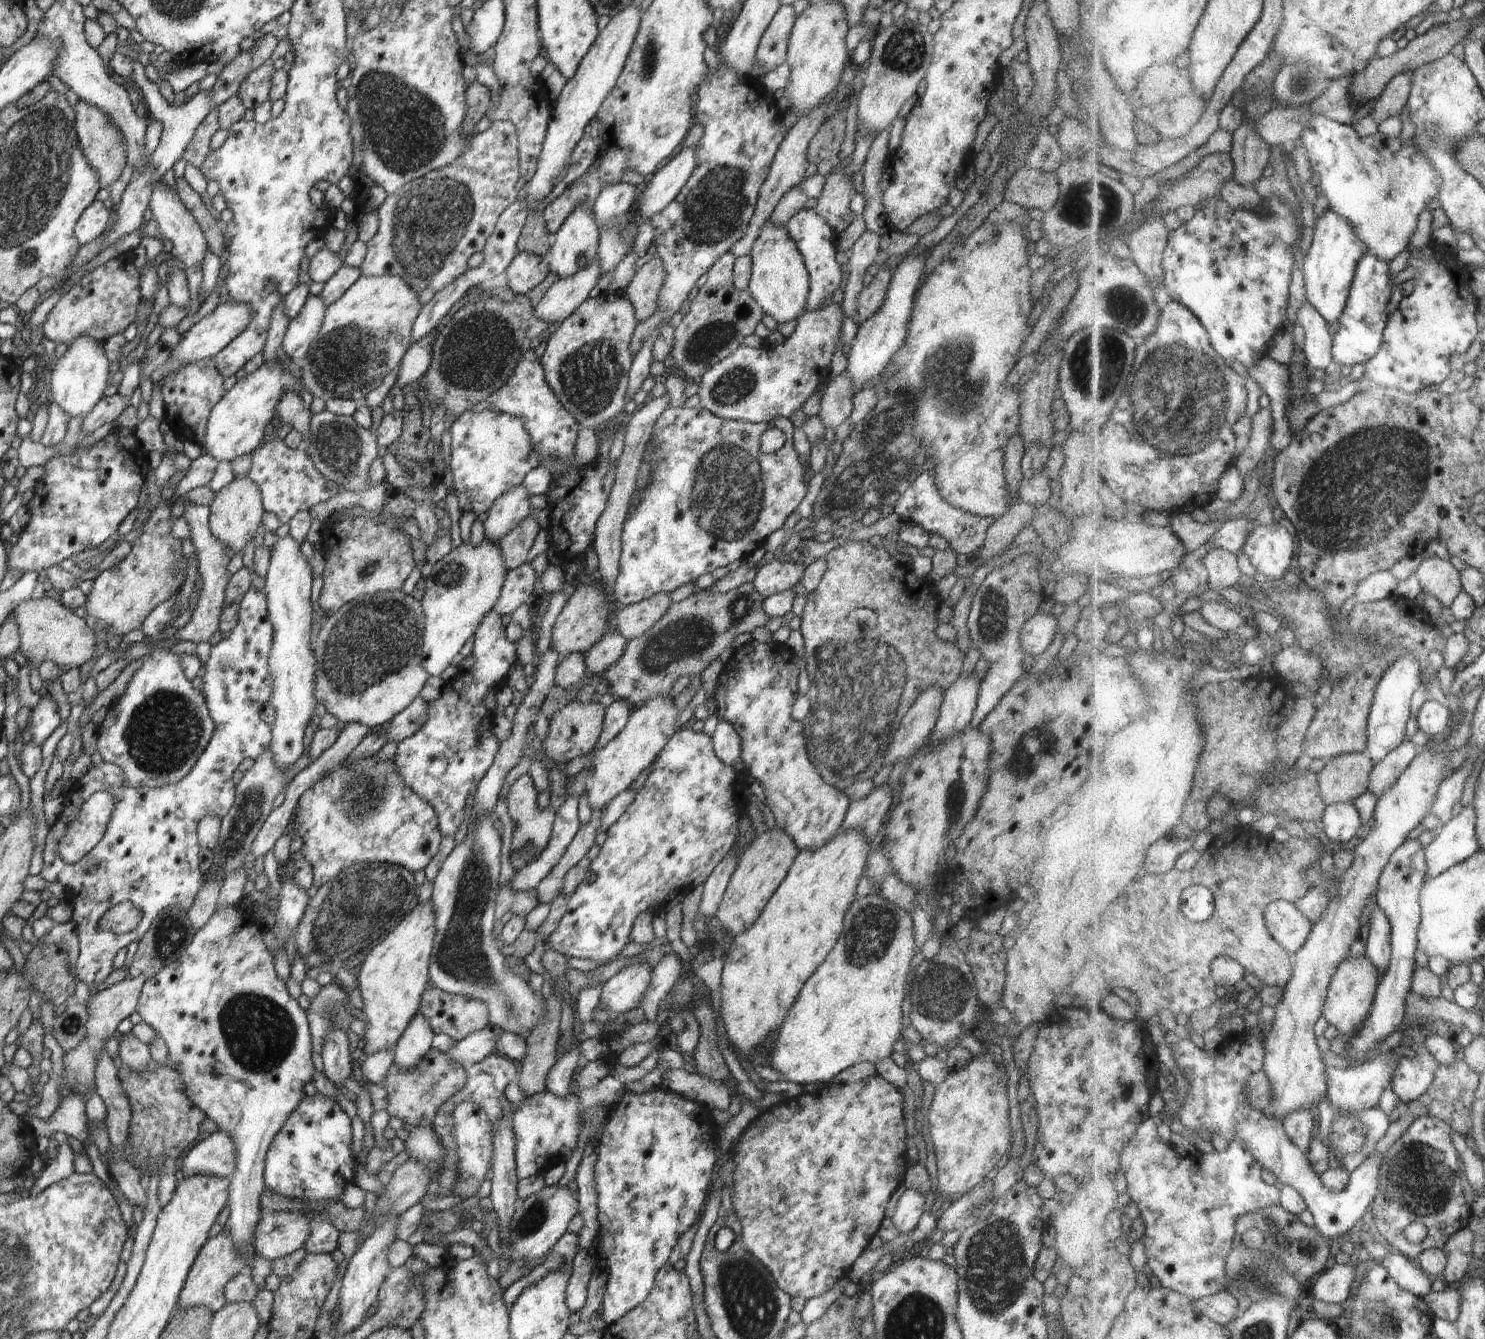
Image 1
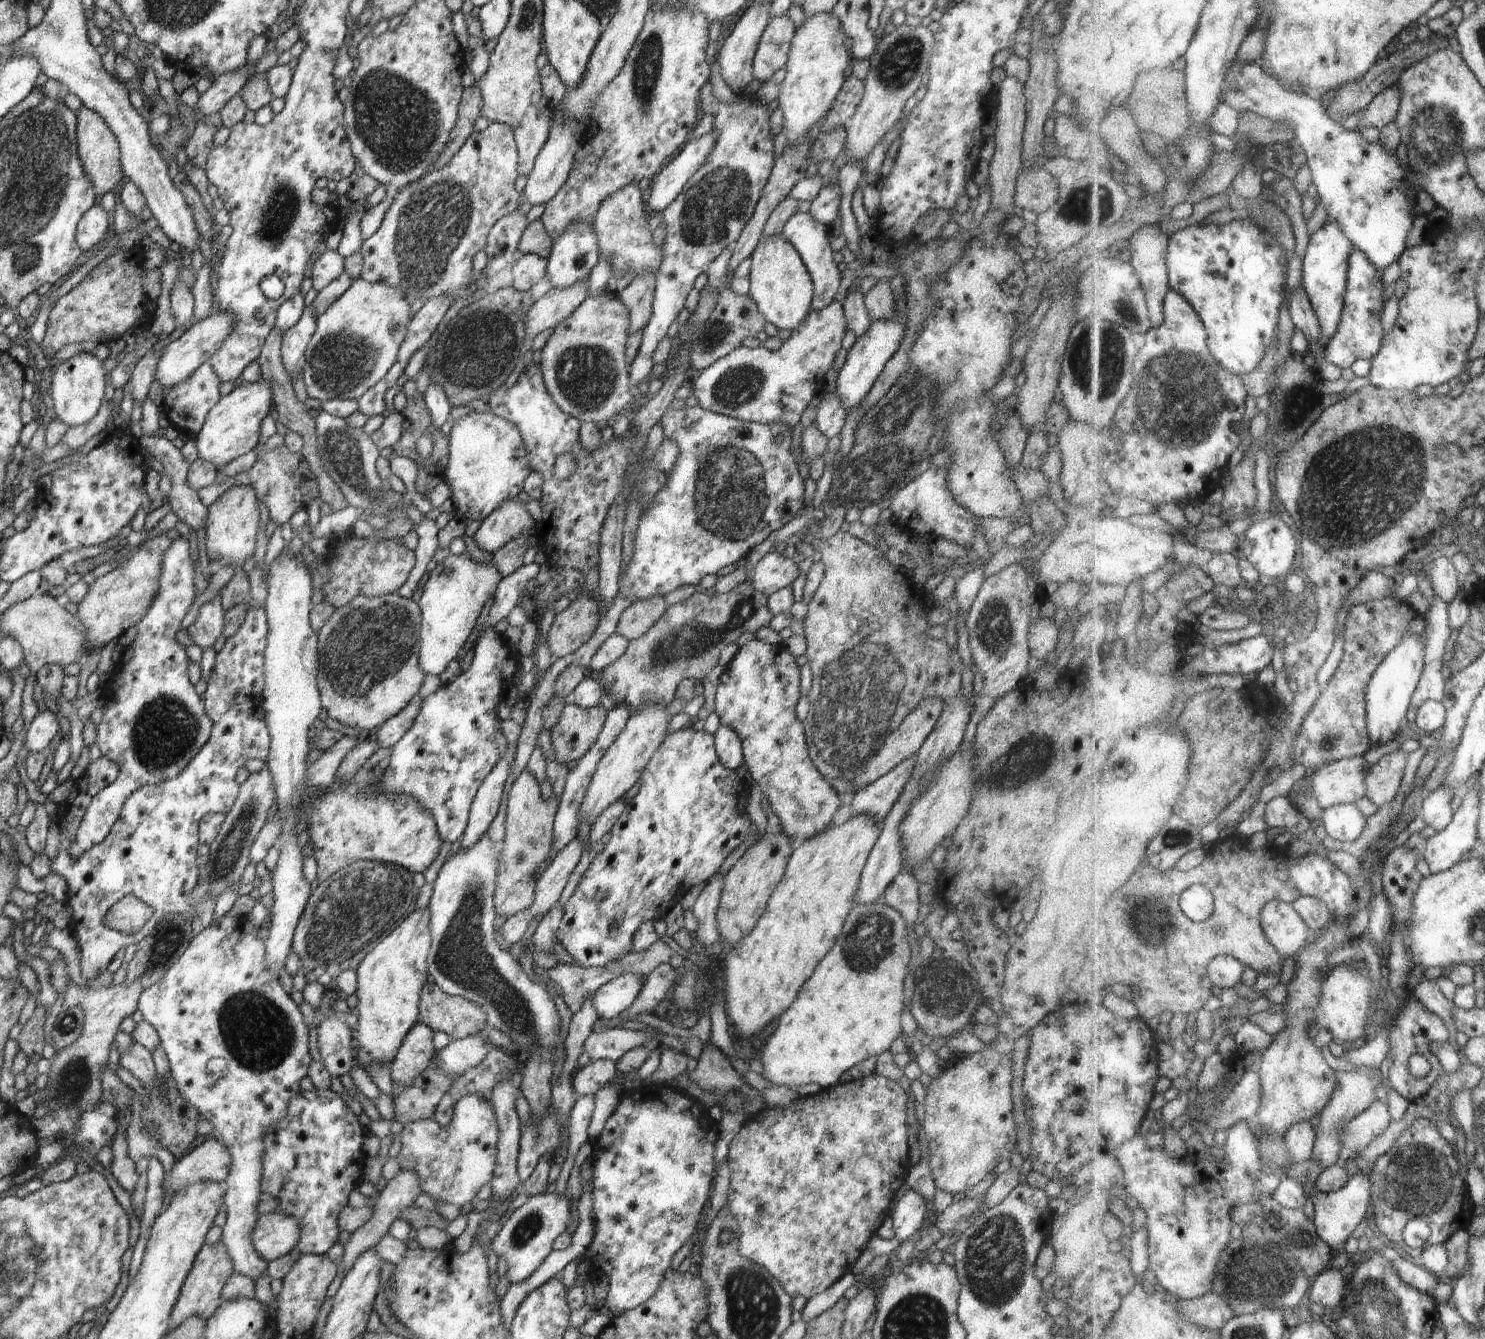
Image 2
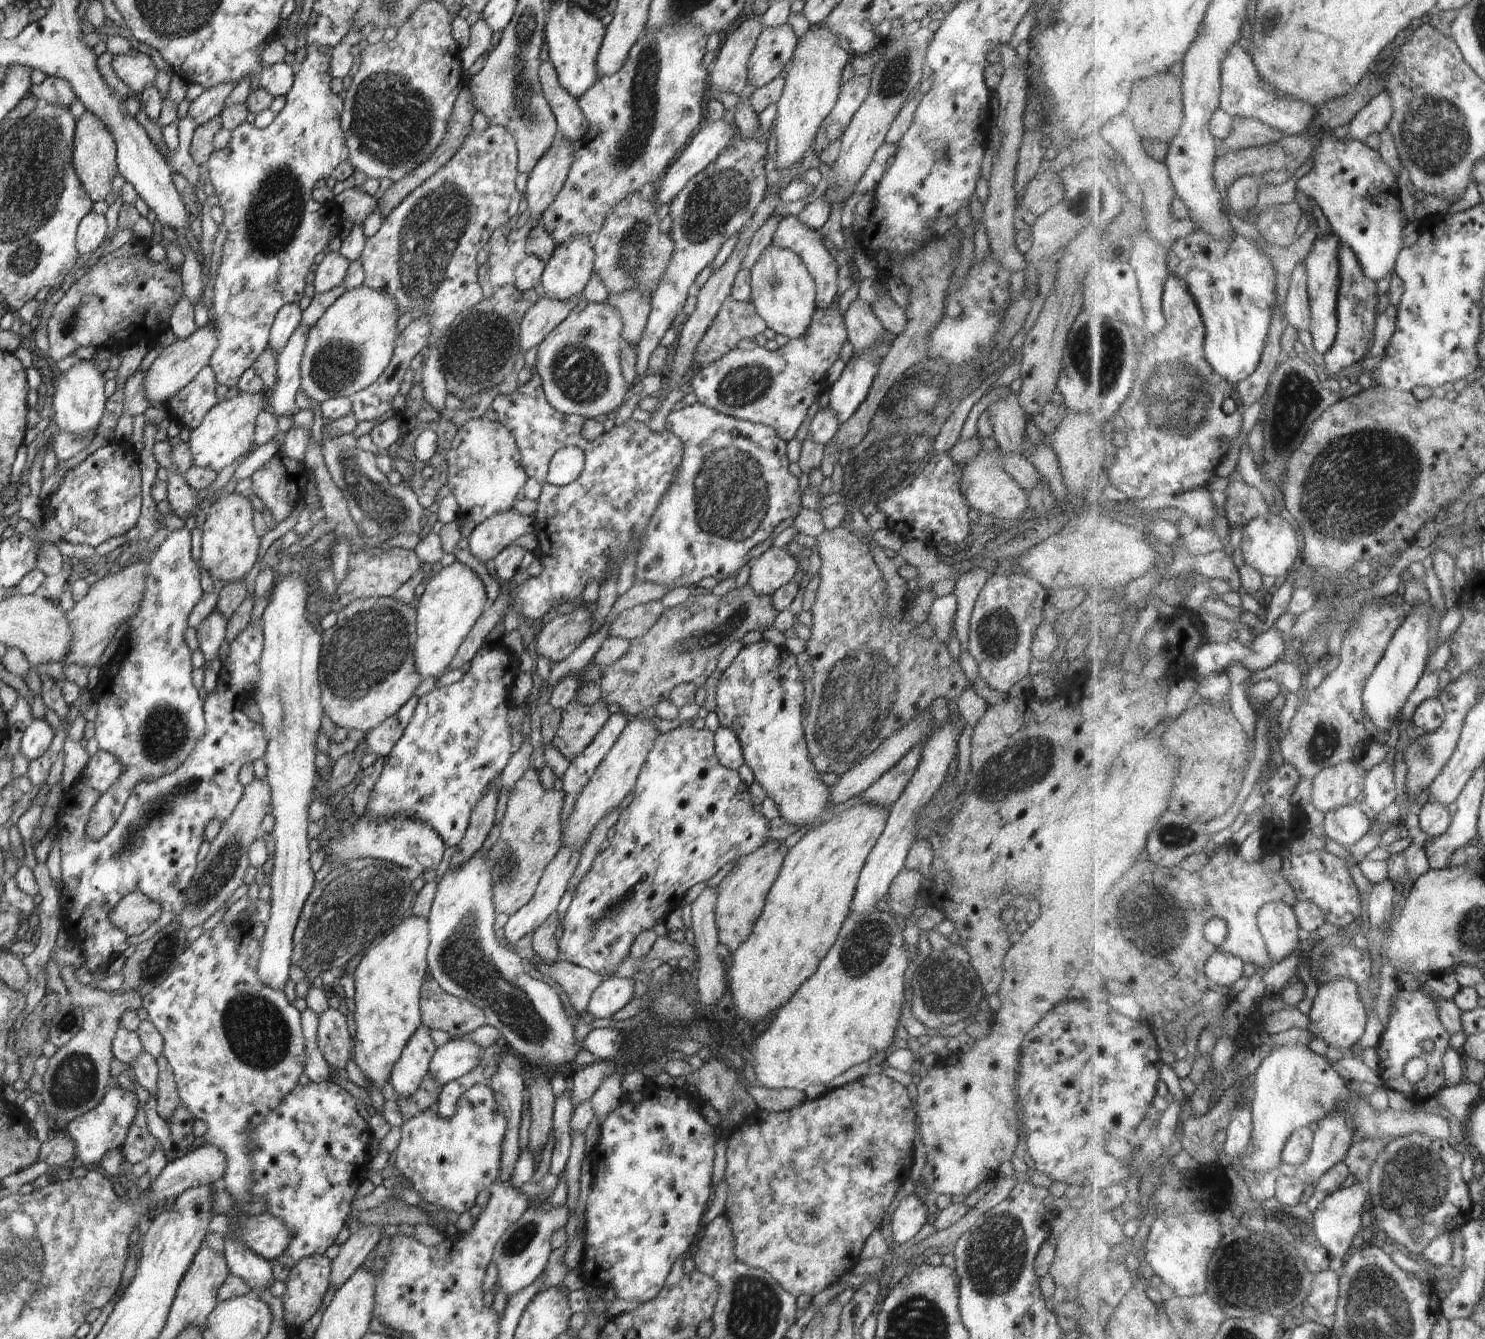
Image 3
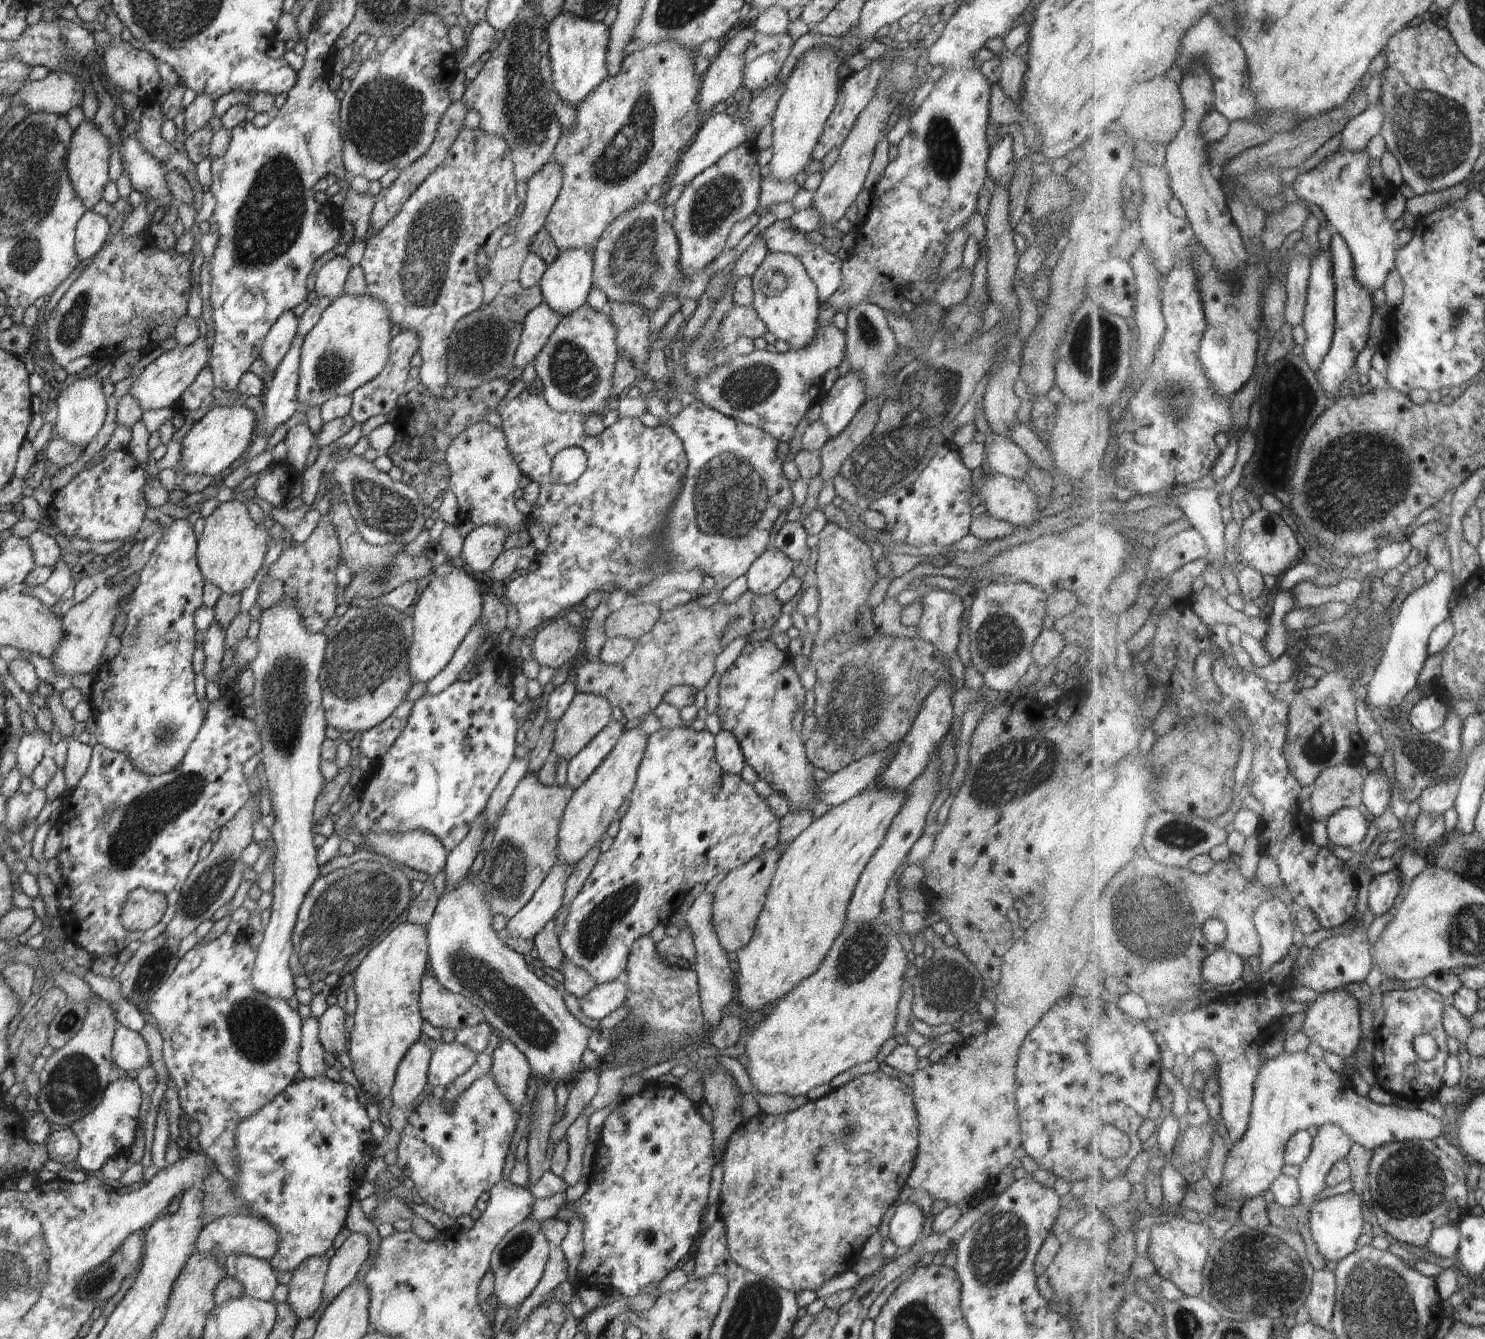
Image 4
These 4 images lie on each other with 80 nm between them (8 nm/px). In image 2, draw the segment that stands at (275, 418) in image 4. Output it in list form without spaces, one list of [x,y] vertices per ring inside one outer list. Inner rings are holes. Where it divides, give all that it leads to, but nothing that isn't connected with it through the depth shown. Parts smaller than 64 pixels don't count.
[[[305,306],[302,318],[282,338],[281,362],[291,381],[301,374],[310,338],[316,332],[317,318],[314,308]]]

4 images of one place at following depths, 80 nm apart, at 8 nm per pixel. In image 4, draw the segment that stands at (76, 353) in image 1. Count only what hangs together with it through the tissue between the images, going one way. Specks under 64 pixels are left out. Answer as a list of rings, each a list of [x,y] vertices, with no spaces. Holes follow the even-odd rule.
[[[94,375],[85,376],[74,380],[67,388],[58,393],[56,432],[58,436],[65,441],[72,443],[74,446],[84,447],[92,442],[98,434],[98,430],[104,424],[106,418],[106,400],[102,380],[96,379]]]

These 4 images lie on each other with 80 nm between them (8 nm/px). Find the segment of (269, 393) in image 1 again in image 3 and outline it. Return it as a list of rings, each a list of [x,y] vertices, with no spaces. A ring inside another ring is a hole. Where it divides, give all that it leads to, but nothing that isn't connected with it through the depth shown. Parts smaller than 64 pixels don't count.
[[[242,392],[229,400],[220,401],[213,406],[202,419],[200,426],[190,430],[189,445],[193,465],[212,468],[216,472],[221,468],[240,460],[242,455],[249,454],[254,442],[256,417],[267,408],[267,392]]]

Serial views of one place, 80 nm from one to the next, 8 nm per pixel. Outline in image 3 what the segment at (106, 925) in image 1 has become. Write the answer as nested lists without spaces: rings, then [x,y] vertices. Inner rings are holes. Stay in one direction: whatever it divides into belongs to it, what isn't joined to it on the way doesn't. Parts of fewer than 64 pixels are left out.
[[[131,892],[122,897],[110,911],[109,919],[126,934],[139,935],[149,926],[158,924],[161,906],[141,892]]]

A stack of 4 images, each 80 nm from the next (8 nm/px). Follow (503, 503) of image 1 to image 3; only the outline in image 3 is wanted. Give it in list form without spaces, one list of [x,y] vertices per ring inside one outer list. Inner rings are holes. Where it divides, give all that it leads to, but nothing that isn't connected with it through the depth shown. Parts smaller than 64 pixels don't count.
[[[514,508],[490,515],[476,525],[468,538],[471,554],[486,564],[486,560],[494,558],[516,538],[533,532],[533,522],[533,515],[524,515]]]

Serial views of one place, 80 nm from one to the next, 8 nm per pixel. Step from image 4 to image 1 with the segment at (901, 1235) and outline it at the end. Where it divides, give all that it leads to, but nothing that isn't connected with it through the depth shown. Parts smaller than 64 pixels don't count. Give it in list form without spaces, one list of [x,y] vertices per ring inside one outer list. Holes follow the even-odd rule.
[[[907,1189],[899,1197],[891,1220],[899,1234],[908,1234],[918,1226],[921,1216],[926,1210],[927,1200],[920,1192],[912,1189]]]

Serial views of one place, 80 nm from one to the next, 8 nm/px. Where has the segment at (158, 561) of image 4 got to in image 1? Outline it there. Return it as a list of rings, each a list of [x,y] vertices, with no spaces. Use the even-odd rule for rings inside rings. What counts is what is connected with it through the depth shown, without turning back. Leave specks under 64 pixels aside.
[[[176,595],[162,602],[146,616],[140,630],[144,633],[145,643],[150,644],[151,649],[144,655],[145,660],[140,668],[134,671],[124,694],[109,705],[104,722],[97,726],[98,752],[105,762],[116,764],[122,770],[124,784],[130,788],[161,788],[166,784],[180,782],[194,768],[196,760],[200,758],[214,733],[214,722],[206,708],[204,696],[186,679],[180,666],[180,655],[173,653],[170,648],[154,648],[153,645],[164,640],[164,636],[161,638],[160,634],[166,628],[174,626],[178,616],[183,614]],[[109,791],[94,792],[82,804],[76,820],[68,826],[66,834],[58,842],[58,856],[68,863],[78,863],[104,838],[116,798]]]

